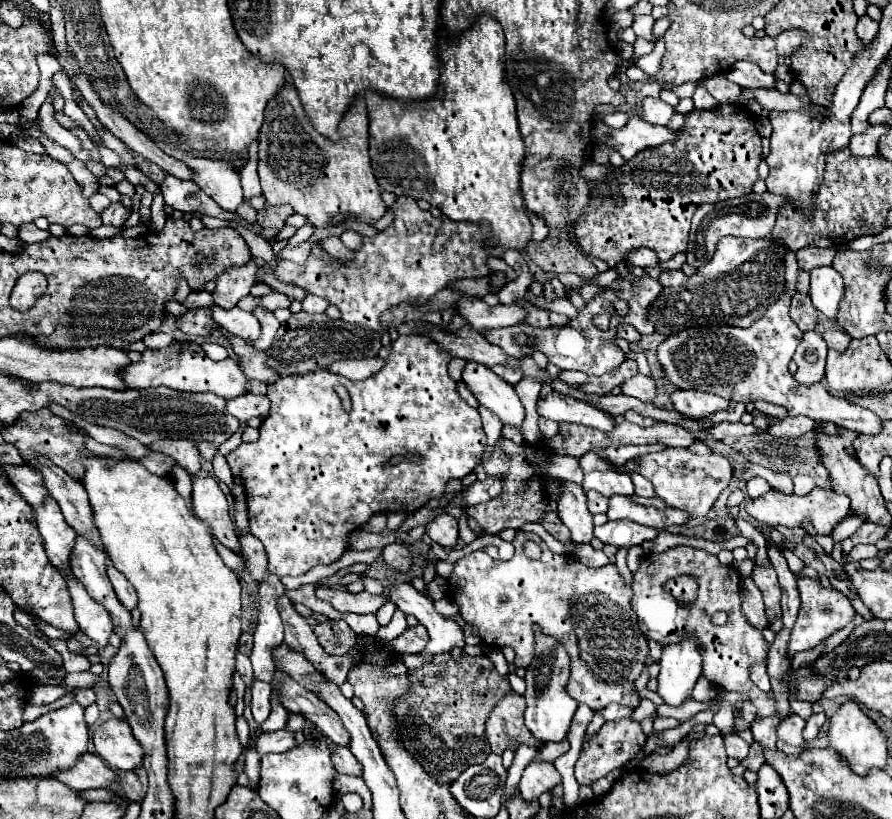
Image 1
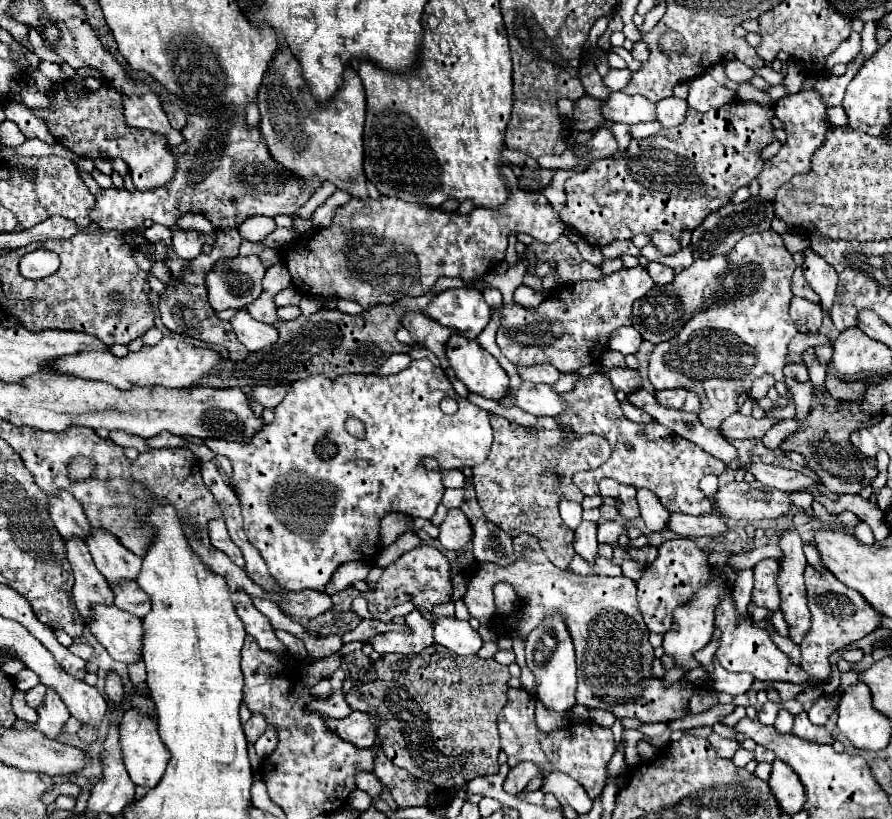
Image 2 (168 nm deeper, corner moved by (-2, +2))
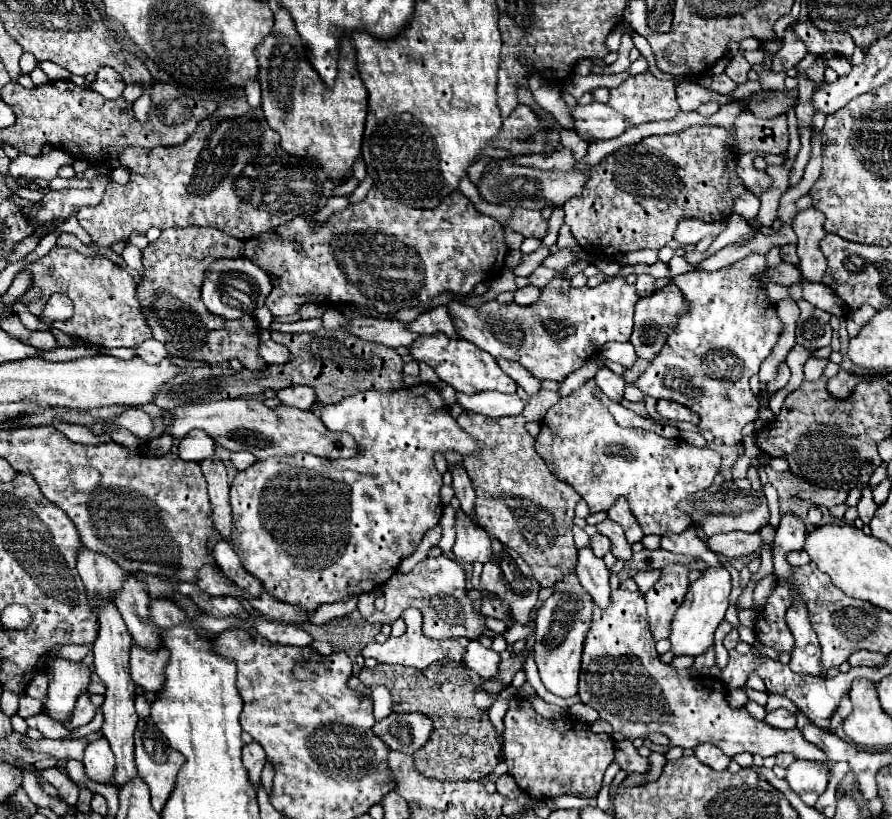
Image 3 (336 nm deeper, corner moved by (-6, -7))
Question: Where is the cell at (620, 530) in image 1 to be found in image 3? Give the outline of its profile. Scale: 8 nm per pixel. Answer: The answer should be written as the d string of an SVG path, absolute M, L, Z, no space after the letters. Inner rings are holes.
M597 533L591 537L591 547L593 547L593 553L597 557L605 557L611 551L611 541L609 541L609 537Z

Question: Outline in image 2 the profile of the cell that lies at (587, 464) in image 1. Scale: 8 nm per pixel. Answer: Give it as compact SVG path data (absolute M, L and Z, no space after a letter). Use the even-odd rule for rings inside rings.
M593 372L591 376L577 380L573 390L561 394L561 398L565 400L565 404L569 404L569 408L565 408L561 416L555 416L561 428L569 428L577 436L597 434L611 444L611 458L603 466L591 472L573 474L573 484L585 496L599 494L601 478L613 478L633 488L651 490L661 500L667 512L681 512L689 516L701 516L711 512L711 500L701 492L699 480L705 474L721 476L725 472L725 464L721 460L715 460L715 456L709 456L705 450L689 444L689 440L677 436L675 432L669 432L669 428L663 428L657 422L635 424L627 420L621 412L619 400L615 398L613 384L601 372Z

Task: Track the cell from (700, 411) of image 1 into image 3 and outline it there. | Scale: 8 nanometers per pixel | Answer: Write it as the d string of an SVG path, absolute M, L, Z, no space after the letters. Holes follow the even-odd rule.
M657 401L657 413L665 419L677 419L677 421L689 421L693 425L697 425L699 417L697 413L693 413L689 407L681 405L681 403L673 403L673 401Z

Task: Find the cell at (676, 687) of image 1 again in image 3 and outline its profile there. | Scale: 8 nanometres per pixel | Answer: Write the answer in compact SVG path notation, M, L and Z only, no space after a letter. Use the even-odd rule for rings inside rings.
M725 567L721 569L705 569L703 575L691 583L689 593L685 595L685 601L675 613L675 619L671 623L671 653L673 655L691 655L697 657L705 653L709 647L713 647L713 635L719 623L725 617L729 603L729 591L731 591L731 575Z

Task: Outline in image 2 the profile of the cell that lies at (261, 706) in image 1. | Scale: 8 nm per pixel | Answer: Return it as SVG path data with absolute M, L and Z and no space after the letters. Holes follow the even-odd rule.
M253 714L245 724L243 724L243 730L245 730L245 736L247 736L247 742L255 744L257 738L265 732L267 724L265 724L265 718L261 714Z

